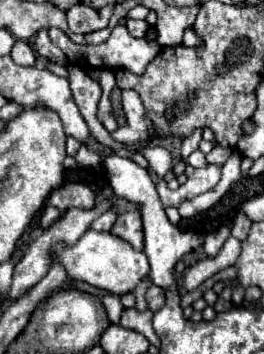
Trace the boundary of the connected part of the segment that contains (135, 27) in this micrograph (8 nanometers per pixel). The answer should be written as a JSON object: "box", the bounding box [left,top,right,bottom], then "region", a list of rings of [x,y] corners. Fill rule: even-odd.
{"box":[126,18,148,36],"region":[[[128,18],[126,20],[126,28],[128,28],[128,32],[132,34],[132,36],[146,36],[146,32],[148,32],[148,22],[146,20],[132,20],[132,18]]]}

